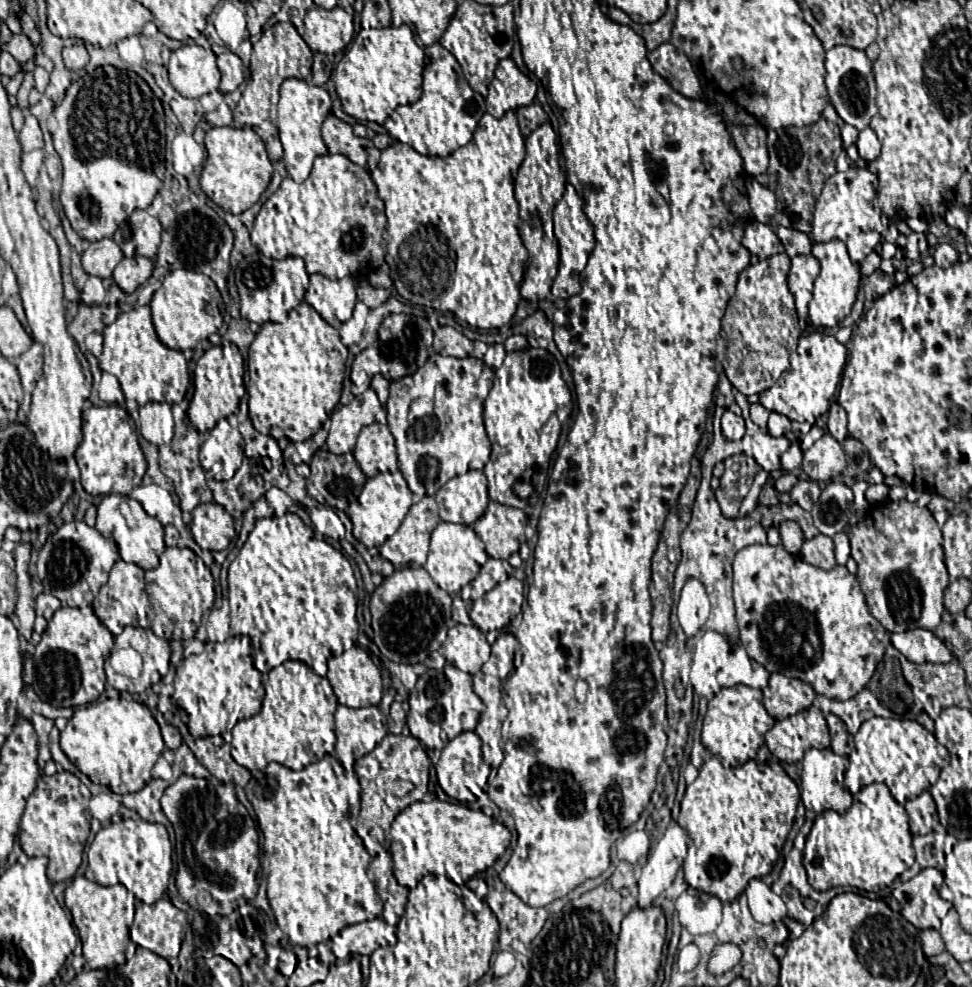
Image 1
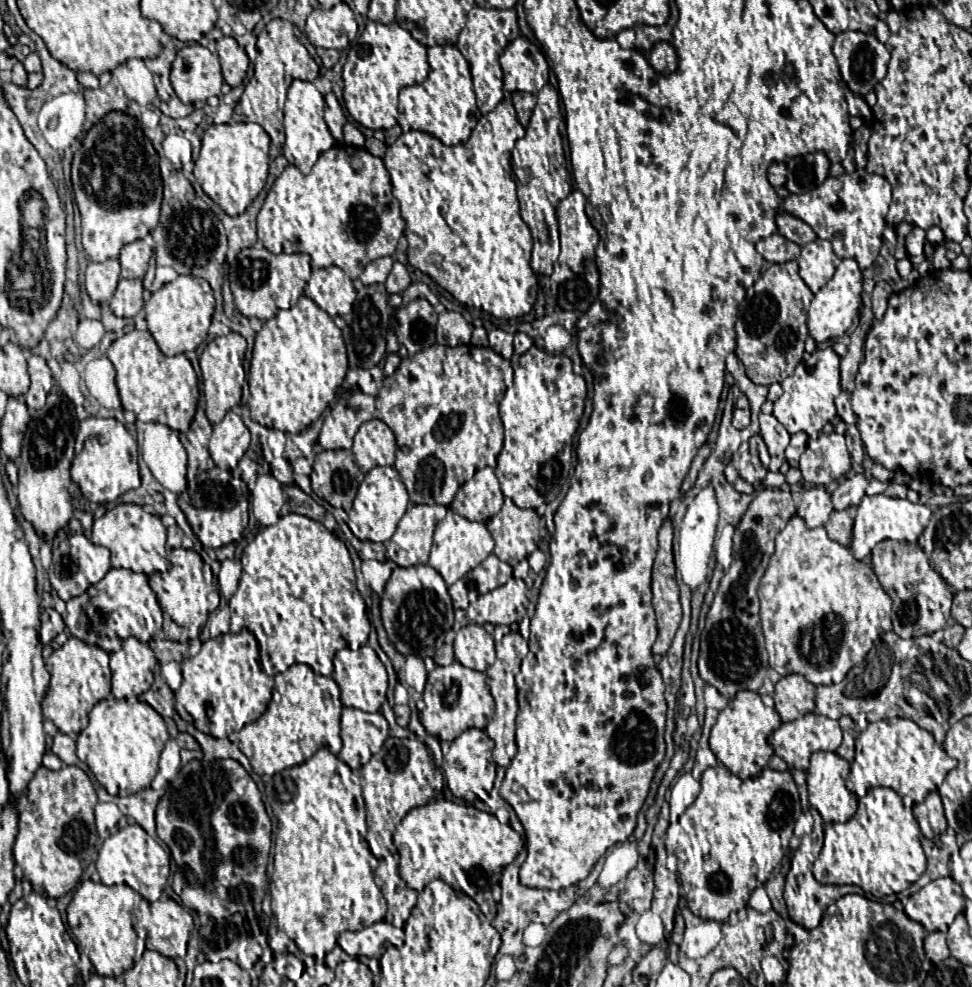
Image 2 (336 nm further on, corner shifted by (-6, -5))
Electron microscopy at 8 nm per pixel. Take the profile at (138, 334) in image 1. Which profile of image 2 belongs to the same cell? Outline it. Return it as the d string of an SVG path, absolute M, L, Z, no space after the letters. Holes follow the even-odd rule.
M130 331L122 339L116 339L110 345L106 355L110 357L110 361L116 369L116 387L120 391L120 399L122 399L122 405L126 411L136 413L136 419L142 423L164 423L174 431L180 431L180 433L188 431L188 427L194 419L194 413L196 413L196 403L198 403L200 393L198 393L198 377L192 369L192 363L188 361L188 357L184 353L166 357L158 349L156 341L152 339L152 335L148 331Z

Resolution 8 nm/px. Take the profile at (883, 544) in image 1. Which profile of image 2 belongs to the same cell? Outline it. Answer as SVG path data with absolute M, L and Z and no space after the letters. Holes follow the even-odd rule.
M880 541L872 549L872 569L892 599L892 623L896 635L902 639L932 635L946 627L952 605L950 585L928 565L924 551L918 545L904 545L900 541Z

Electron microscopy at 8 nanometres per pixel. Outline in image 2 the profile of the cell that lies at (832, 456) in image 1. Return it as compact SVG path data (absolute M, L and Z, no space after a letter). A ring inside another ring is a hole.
M822 433L818 439L809 440L800 459L800 471L808 483L830 485L850 471L850 463L844 435Z

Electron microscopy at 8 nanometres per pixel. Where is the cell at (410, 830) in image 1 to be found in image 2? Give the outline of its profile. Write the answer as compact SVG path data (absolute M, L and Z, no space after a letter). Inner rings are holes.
M446 799L430 801L408 811L394 831L394 845L400 855L400 877L410 889L422 891L430 881L442 879L452 889L462 889L470 897L496 885L502 869L524 847L522 837L510 825L502 825L494 815Z

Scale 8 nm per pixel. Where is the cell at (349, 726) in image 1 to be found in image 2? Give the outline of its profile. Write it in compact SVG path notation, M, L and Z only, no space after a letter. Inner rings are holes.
M344 707L340 727L344 747L338 757L352 770L352 781L361 787L360 769L370 761L372 755L380 751L388 739L388 721L382 713L364 713L352 707Z

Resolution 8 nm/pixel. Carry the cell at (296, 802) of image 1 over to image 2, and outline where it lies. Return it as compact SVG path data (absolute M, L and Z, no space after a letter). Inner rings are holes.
M318 749L310 759L306 759L300 765L294 765L290 769L284 769L280 773L274 775L274 791L276 791L276 803L272 805L272 811L277 820L277 827L274 829L274 843L272 846L272 854L270 861L272 861L272 868L267 869L267 876L269 880L269 893L271 896L271 908L278 927L298 945L298 949L306 955L312 957L324 957L326 953L330 953L336 947L336 939L342 931L360 931L372 923L378 923L384 919L386 913L386 901L382 897L382 891L378 889L378 885L374 883L374 869L378 867L379 861L372 855L370 847L365 838L360 834L359 830L367 830L365 803L362 796L360 785L354 783L351 779L352 770L342 762L336 755L332 755L328 749Z

